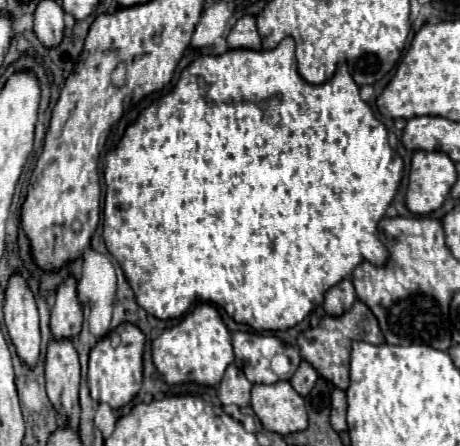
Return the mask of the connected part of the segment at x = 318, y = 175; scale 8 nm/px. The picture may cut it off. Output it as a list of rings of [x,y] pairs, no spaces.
[[[284,38],[272,50],[248,50],[234,48],[224,54],[202,54],[192,60],[180,74],[176,86],[146,106],[140,116],[126,128],[118,146],[104,158],[104,242],[108,252],[120,262],[136,302],[152,316],[160,320],[180,318],[192,306],[200,302],[212,302],[222,306],[236,322],[248,324],[254,330],[286,330],[302,322],[316,306],[324,302],[328,288],[352,274],[362,262],[370,260],[376,266],[386,262],[386,248],[378,240],[376,224],[384,218],[388,204],[392,202],[402,178],[402,158],[396,160],[394,150],[388,144],[386,126],[376,120],[372,108],[360,98],[360,88],[350,76],[346,64],[324,84],[308,84],[296,70],[294,38]]]

